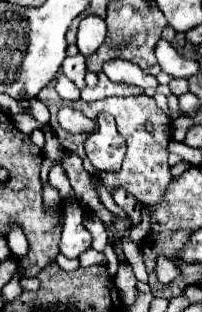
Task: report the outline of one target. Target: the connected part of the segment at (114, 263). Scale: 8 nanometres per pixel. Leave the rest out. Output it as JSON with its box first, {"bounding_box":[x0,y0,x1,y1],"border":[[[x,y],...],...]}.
{"bounding_box":[104,242,120,276],"border":[[[108,242],[108,246],[106,246],[106,250],[104,250],[104,256],[106,256],[106,260],[108,260],[108,272],[112,274],[112,276],[116,276],[116,272],[118,272],[118,266],[120,266],[120,262],[118,262],[118,258],[116,258],[116,254],[114,254],[114,248],[112,248],[112,244]]]}

